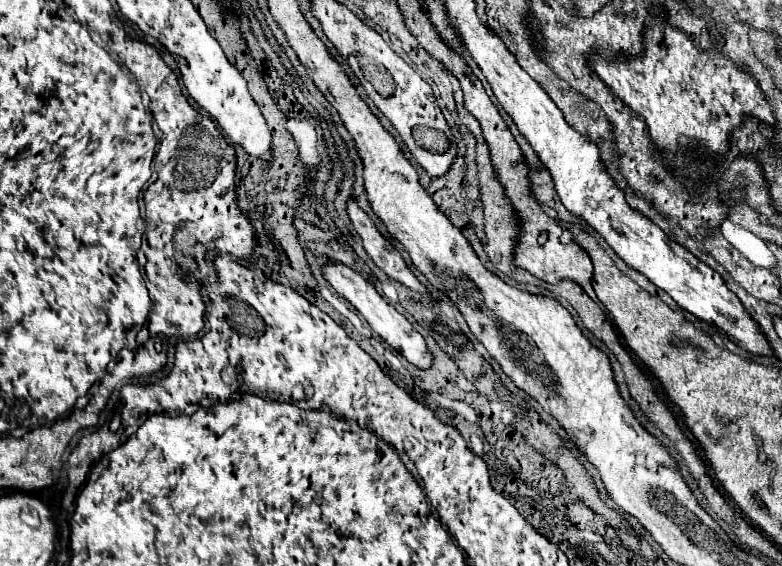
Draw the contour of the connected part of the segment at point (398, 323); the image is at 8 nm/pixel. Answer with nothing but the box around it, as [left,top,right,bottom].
[322,262,434,370]

